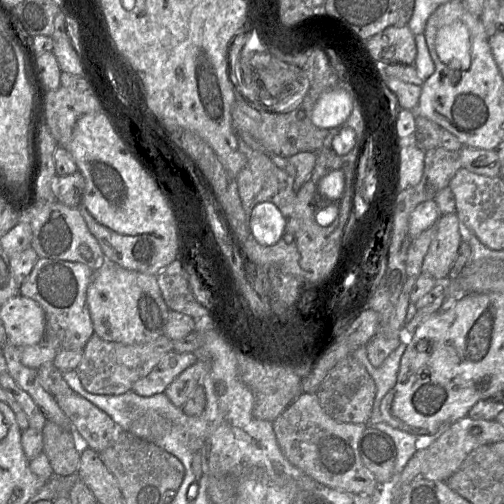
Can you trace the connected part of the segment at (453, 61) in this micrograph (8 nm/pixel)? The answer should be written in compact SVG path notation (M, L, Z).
M461 22L442 26L435 38L439 59L449 68L468 70L471 65L471 39L467 27Z

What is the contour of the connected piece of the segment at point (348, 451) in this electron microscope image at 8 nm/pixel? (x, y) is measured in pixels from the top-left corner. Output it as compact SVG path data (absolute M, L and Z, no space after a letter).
M302 393L272 425L285 458L319 485L368 497L374 494L378 482L363 464L359 452L366 424L339 422L323 410L315 393Z

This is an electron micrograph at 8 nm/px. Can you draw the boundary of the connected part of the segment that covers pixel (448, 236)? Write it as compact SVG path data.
M456 213L441 215L436 222L436 235L423 260L422 272L438 281L446 281L464 235Z

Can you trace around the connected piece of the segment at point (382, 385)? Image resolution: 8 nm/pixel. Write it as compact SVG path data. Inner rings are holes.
M403 342L385 359L379 367L372 365L368 359L365 346L360 346L352 353L360 363L367 369L368 373L374 379L376 384L376 395L372 407L368 425L376 425L383 421L380 412L380 404L385 394L391 390L396 382L399 372L401 357L406 349L406 344Z

